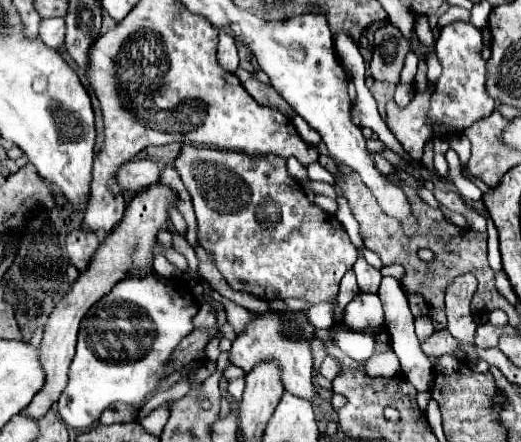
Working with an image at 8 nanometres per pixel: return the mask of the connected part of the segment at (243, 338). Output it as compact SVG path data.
M268 308L264 314L252 314L250 324L232 342L228 356L234 366L244 370L244 374L248 374L254 366L258 366L262 362L274 362L280 368L280 378L282 378L284 388L288 392L292 392L294 396L302 396L302 398L308 398L310 402L318 402L318 406L326 414L326 412L334 412L334 408L328 400L320 398L318 388L312 384L314 358L312 358L310 344L314 338L316 338L316 328L302 310Z

